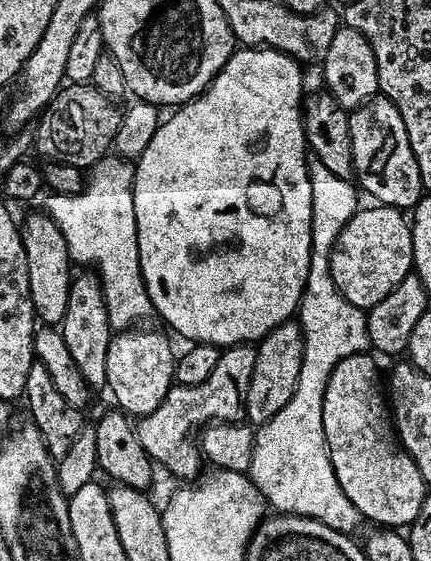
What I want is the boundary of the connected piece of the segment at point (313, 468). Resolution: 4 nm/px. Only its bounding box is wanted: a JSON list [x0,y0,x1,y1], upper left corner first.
[247,157,370,535]

